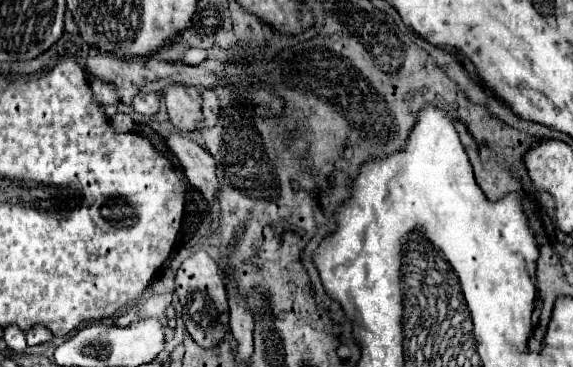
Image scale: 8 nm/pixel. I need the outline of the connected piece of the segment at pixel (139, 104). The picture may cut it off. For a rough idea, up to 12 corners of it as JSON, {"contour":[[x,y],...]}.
{"contour":[[138,93],[130,107],[140,115],[154,115],[160,107],[156,93]]}

